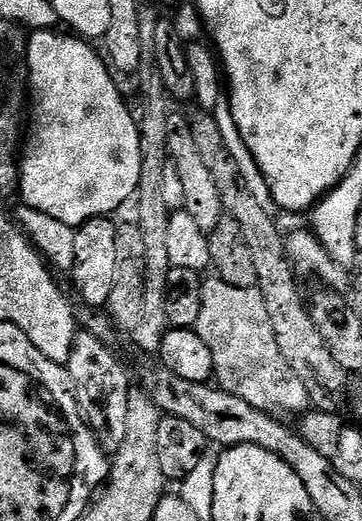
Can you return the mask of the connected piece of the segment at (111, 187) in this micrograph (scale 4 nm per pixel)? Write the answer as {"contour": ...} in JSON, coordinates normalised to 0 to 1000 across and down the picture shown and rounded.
{"contour":[[[133,56],[124,60],[86,60],[75,79],[75,155],[80,161],[80,198],[97,203],[86,221],[80,213],[80,257],[69,267],[69,280],[58,290],[58,311],[52,317],[52,374],[61,388],[77,397],[108,401],[113,409],[135,409],[135,417],[157,417],[193,436],[218,438],[227,428],[276,417],[307,417],[337,390],[365,388],[367,376],[384,365],[390,347],[390,263],[384,261],[384,240],[376,223],[362,221],[329,167],[318,161],[320,146],[301,134],[287,107],[260,98],[254,84],[227,71],[204,65],[160,67],[160,58]]]}

